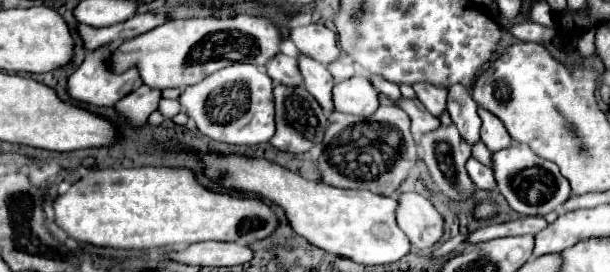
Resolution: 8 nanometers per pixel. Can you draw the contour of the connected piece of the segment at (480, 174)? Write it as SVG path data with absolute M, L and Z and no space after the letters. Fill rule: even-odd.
M469 157L469 161L465 163L465 167L467 167L467 173L469 173L471 181L473 181L479 189L485 189L485 191L495 189L495 177L493 177L493 171L491 171L487 165L483 165L483 163L479 163L477 159Z

